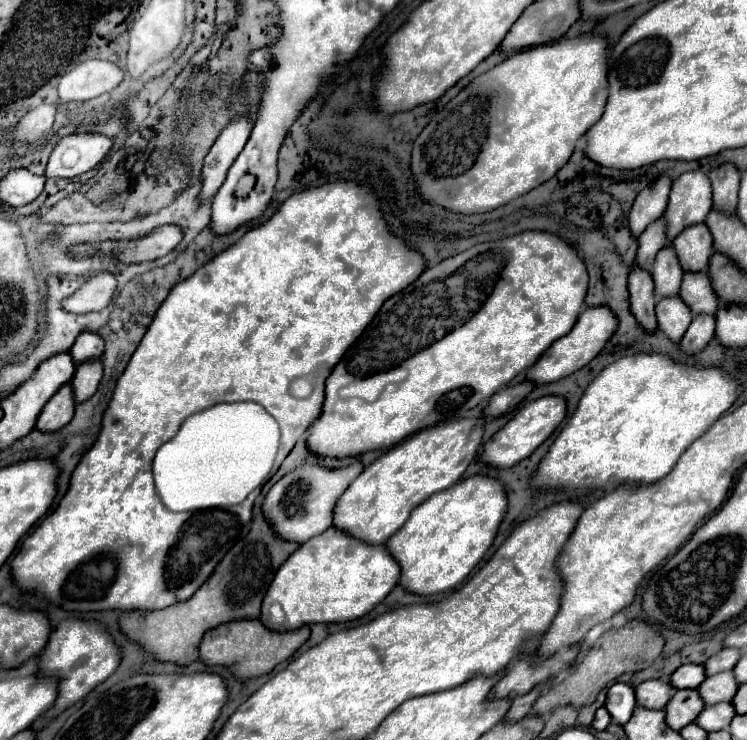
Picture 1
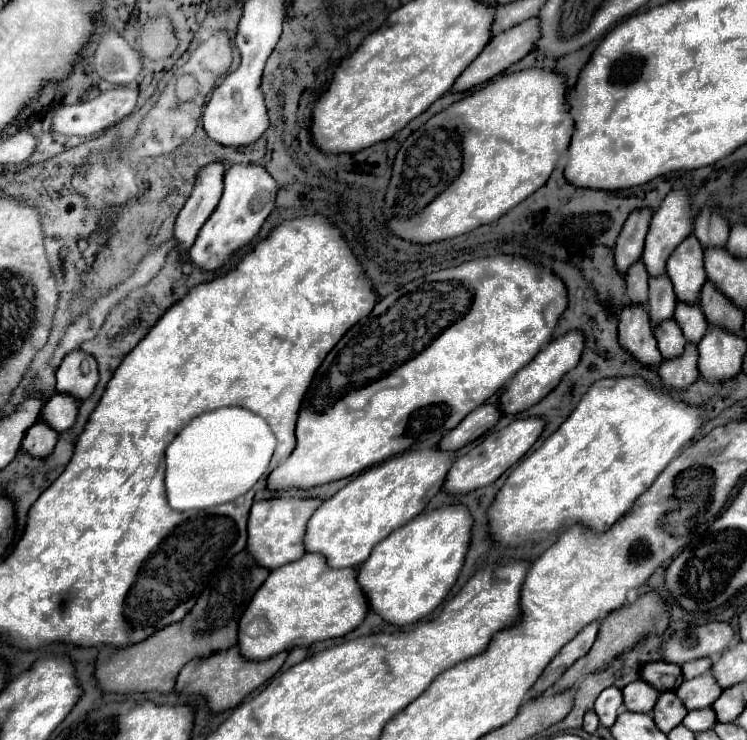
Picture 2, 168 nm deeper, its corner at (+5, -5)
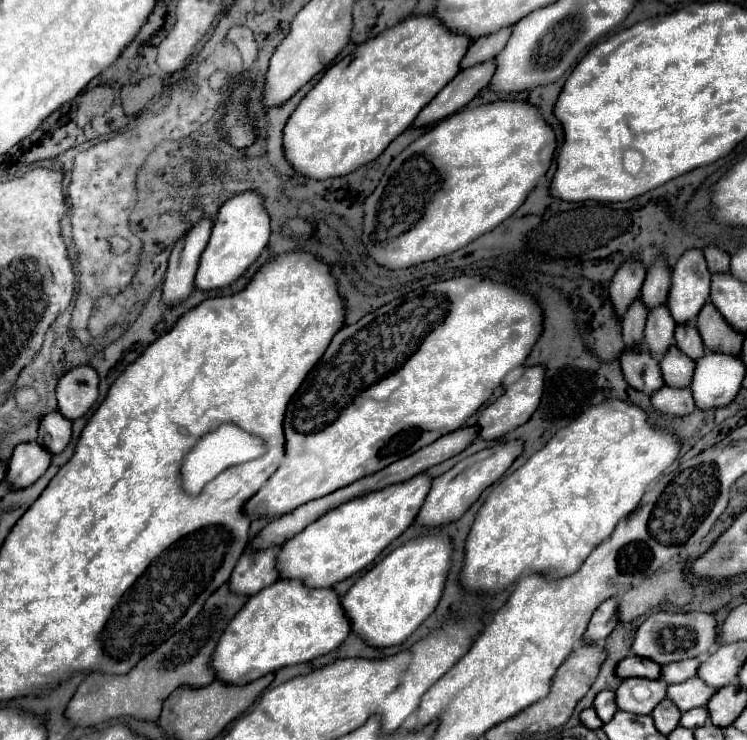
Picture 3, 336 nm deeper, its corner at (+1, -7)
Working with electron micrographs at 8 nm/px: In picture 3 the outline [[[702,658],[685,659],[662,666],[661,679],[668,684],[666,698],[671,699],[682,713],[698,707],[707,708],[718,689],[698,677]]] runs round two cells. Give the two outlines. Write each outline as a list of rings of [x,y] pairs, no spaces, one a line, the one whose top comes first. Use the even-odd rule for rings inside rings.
[[[692,658],[664,665],[662,666],[661,679],[667,684],[676,684],[696,677],[702,660],[702,658]]]
[[[691,677],[683,683],[668,684],[666,698],[671,699],[682,713],[698,707],[707,708],[718,689],[710,687],[700,677]]]

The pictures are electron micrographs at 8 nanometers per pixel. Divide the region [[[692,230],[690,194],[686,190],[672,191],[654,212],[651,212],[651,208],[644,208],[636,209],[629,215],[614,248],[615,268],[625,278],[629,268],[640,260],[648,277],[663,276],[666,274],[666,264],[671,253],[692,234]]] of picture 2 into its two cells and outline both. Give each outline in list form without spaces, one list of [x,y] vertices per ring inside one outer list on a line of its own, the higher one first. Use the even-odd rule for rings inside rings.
[[[676,190],[667,194],[652,215],[649,229],[645,238],[644,250],[640,261],[648,273],[648,277],[663,276],[666,274],[668,258],[689,234],[692,234],[693,222],[690,218],[690,194],[686,190]]]
[[[651,208],[636,209],[629,215],[617,238],[614,264],[623,278],[626,277],[629,268],[641,259],[652,215]]]

